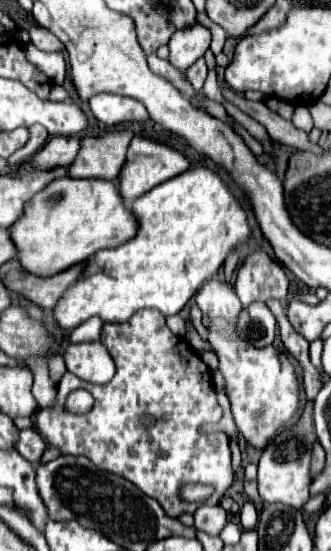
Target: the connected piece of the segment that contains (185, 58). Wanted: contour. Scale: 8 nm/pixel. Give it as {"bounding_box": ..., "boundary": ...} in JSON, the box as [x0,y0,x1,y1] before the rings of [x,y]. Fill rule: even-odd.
{"bounding_box":[168,24,212,70],"boundary":[[[202,24],[176,30],[176,34],[168,42],[170,64],[178,70],[188,70],[210,48],[210,40],[212,40],[212,34]]]}

